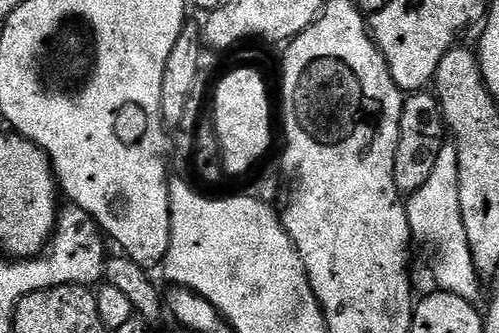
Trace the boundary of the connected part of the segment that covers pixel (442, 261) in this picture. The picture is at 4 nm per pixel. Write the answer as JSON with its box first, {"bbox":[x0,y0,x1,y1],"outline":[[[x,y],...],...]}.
{"bbox":[405,144,483,305],"outline":[[[446,144],[441,149],[439,160],[435,160],[435,168],[427,184],[423,184],[419,192],[408,195],[405,211],[414,239],[418,243],[426,242],[433,249],[433,278],[437,281],[436,289],[446,290],[473,305],[480,303],[480,298],[481,301],[483,298],[483,280],[477,275],[471,258],[471,244],[467,244],[467,232],[463,229],[463,216],[459,206],[459,156],[456,146]]]}

